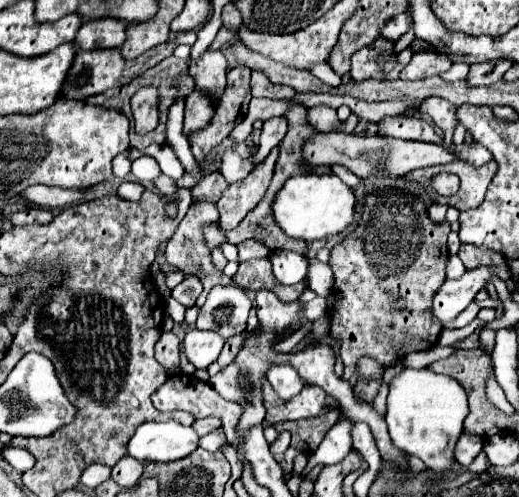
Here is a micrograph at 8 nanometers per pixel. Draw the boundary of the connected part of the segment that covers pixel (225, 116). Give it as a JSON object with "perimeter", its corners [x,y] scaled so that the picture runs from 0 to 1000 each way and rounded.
{"perimeter":[[[451,135],[439,143],[439,175],[428,191],[416,235],[408,247],[428,247],[428,264],[416,260],[416,268],[428,268],[428,280],[443,272],[451,252],[459,247],[466,231],[466,215],[482,203],[482,135]]]}

